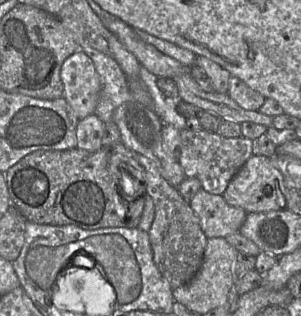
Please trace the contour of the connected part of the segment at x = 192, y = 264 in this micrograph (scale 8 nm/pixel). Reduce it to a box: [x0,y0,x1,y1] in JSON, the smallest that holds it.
[126,154,208,289]

